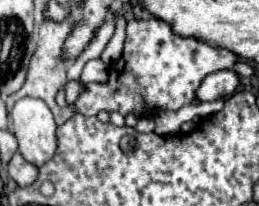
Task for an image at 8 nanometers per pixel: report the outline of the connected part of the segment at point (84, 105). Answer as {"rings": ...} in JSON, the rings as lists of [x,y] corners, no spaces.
{"rings":[[[129,18],[125,48],[119,62],[109,68],[109,80],[105,84],[87,84],[73,106],[87,116],[97,116],[99,110],[121,112],[123,116],[129,112],[141,116],[153,110],[179,110],[185,104],[197,104],[195,90],[207,74],[233,68],[235,62],[237,56],[233,52],[213,48],[195,38],[181,38],[157,18]]]}

